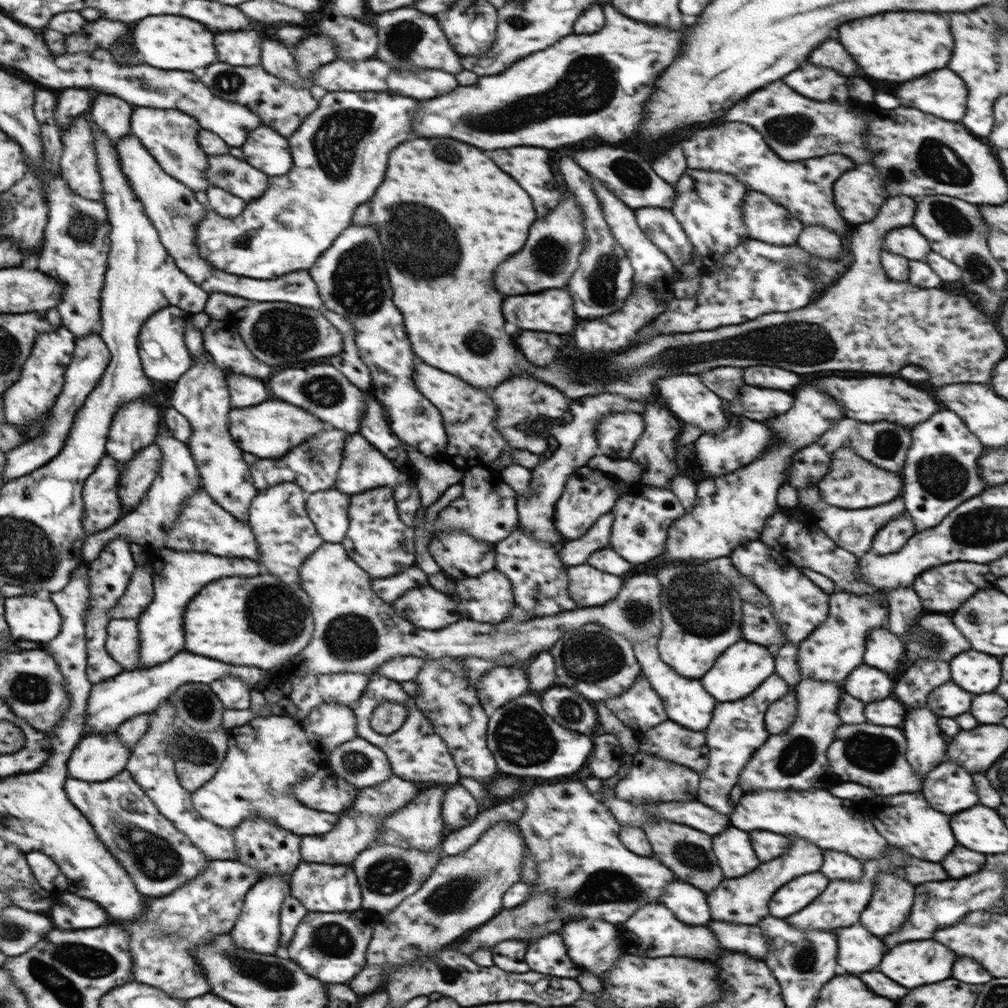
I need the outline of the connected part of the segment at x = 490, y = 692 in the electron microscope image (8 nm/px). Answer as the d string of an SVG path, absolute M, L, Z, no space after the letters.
M524 666L492 668L475 687L480 704L492 704L496 709L525 695L529 692L528 688L528 675Z

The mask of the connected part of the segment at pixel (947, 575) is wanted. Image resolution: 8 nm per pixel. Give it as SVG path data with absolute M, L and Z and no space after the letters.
M952 562L952 564L942 564L942 566L932 567L922 571L922 574L915 578L916 582L912 588L920 596L920 600L926 612L942 613L956 610L962 602L966 602L974 592L994 588L996 576L992 576L990 568L986 564L976 564L976 562Z

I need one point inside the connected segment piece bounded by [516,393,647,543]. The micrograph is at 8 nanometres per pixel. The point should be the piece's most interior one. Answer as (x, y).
(577, 442)

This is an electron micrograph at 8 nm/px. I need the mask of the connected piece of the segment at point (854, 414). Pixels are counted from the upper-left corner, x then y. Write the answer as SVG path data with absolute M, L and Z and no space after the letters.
M878 376L826 378L826 380L820 380L818 384L824 390L830 390L830 394L834 394L834 398L838 398L842 402L842 406L846 408L846 418L856 418L860 422L888 420L888 422L896 422L896 424L904 426L904 429L912 430L914 426L920 425L944 409L936 398L932 398L930 392L910 386L908 382L904 382L900 378L878 378Z

